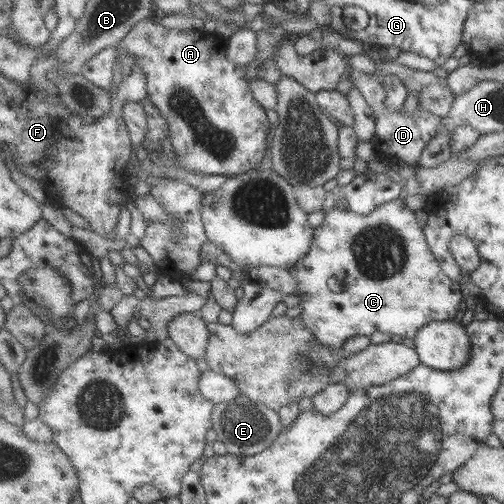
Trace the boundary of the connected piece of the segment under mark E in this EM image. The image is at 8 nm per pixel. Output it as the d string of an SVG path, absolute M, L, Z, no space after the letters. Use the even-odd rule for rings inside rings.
M238 395L234 400L216 404L212 411L213 429L217 438L226 444L230 454L252 456L268 448L282 432L278 412L260 402L252 402L247 396Z

